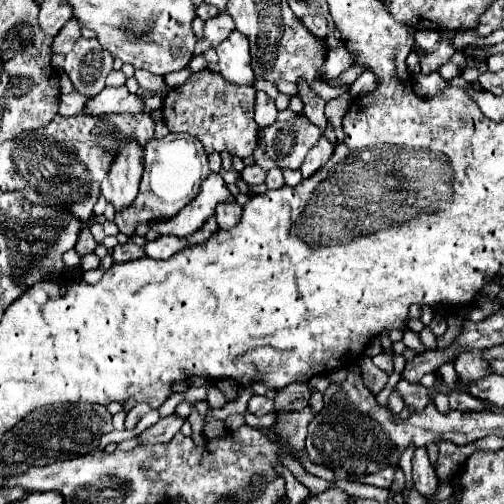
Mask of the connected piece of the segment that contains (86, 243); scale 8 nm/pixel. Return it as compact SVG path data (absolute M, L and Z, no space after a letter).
M83 228L81 234L79 234L79 240L77 240L77 246L75 246L77 254L79 254L79 256L85 256L85 254L91 254L95 248L97 248L95 238L91 236L89 228Z

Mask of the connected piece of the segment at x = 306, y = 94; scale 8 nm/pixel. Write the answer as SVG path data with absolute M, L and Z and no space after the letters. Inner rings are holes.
M297 82L297 90L299 90L299 98L303 100L305 108L303 108L303 114L313 122L317 124L321 130L327 126L327 118L325 118L325 100L319 98L311 86L307 82Z

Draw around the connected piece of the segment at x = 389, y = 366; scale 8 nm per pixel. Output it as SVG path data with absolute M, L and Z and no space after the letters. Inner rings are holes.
M384 352L376 355L372 358L373 363L381 370L387 372L387 374L391 375L393 373L393 360L394 358L385 354Z

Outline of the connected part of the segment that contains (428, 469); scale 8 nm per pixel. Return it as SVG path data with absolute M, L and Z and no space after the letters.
M417 448L413 456L413 480L415 480L415 490L421 492L423 496L431 496L439 484L437 474L427 458L425 448Z

